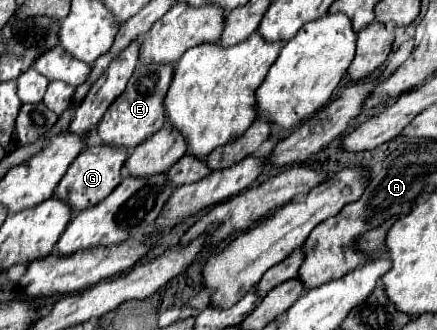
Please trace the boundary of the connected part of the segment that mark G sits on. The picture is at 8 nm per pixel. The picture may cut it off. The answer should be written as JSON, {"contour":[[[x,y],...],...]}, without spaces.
{"contour":[[[105,143],[95,145],[95,147],[85,147],[67,169],[65,177],[61,179],[55,191],[55,197],[67,201],[75,209],[85,209],[99,203],[121,183],[123,179],[121,169],[125,165],[125,159],[127,159],[127,151],[121,151],[121,147],[109,147]]]}

